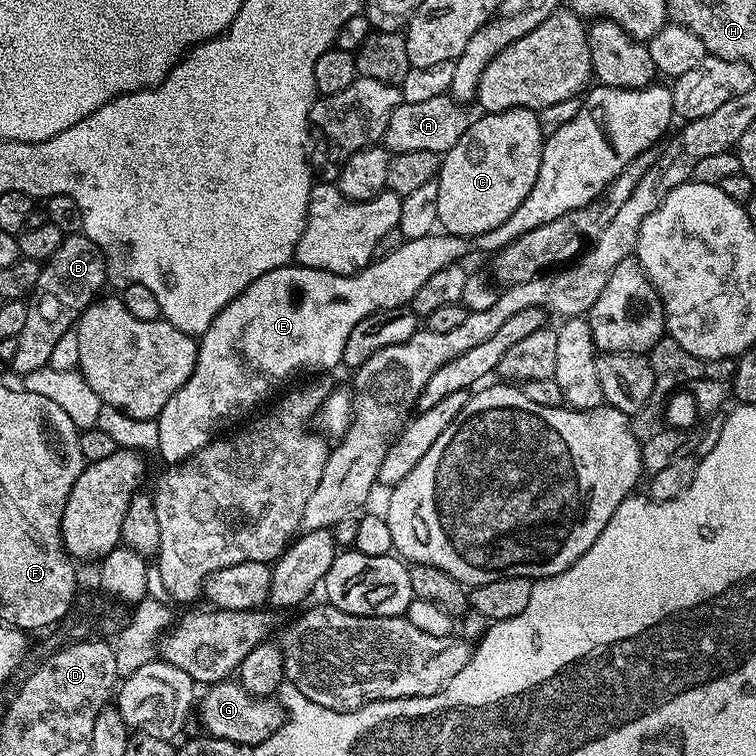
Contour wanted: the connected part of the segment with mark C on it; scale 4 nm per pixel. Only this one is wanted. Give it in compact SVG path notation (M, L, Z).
M511 108L505 112L489 112L481 117L481 120L479 118L473 119L466 134L462 134L462 138L458 138L458 142L454 142L454 146L448 152L443 153L440 170L435 178L438 182L438 224L450 236L479 238L482 234L502 226L502 222L506 222L506 218L510 218L510 214L514 214L514 210L518 210L518 206L522 206L526 194L530 194L530 190L534 186L534 178L538 178L538 166L542 162L542 150L546 139L544 131L540 129L539 115L530 108Z

